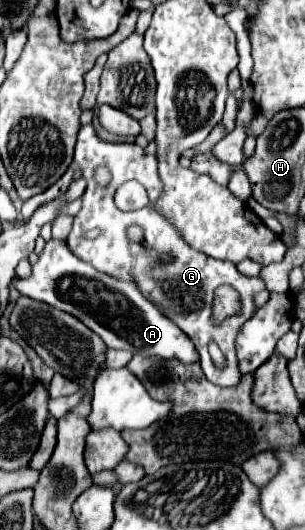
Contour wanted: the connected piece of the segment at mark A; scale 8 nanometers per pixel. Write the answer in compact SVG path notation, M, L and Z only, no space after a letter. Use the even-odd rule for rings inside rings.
M48 240L38 262L32 266L32 276L18 280L16 288L28 298L74 314L92 332L96 332L108 348L130 350L132 354L158 356L164 360L176 358L184 364L198 362L198 352L192 340L148 298L144 298L140 290L132 286L132 282L114 280L108 274L94 270L90 264L74 258L74 254L66 250L66 242Z

